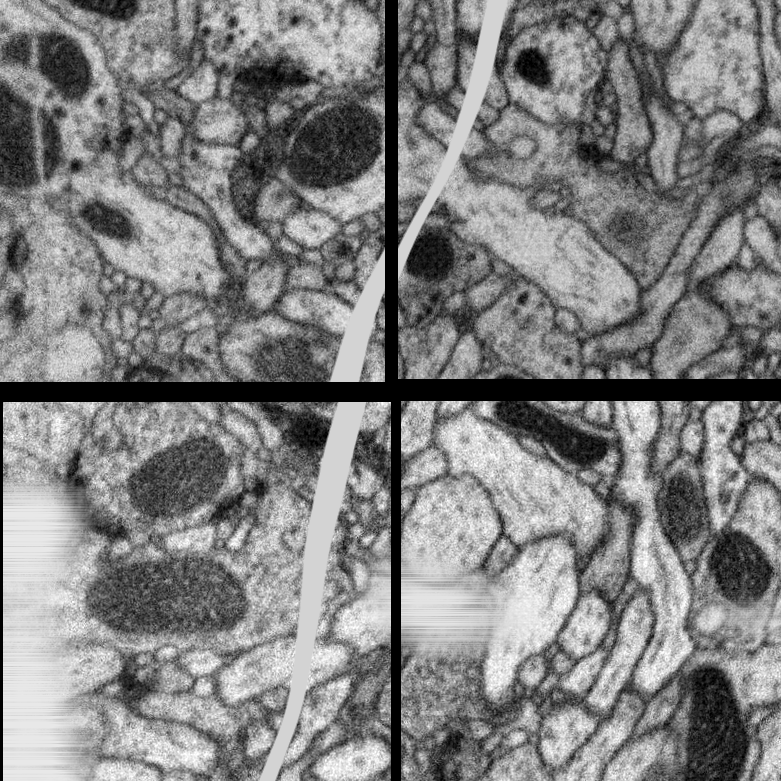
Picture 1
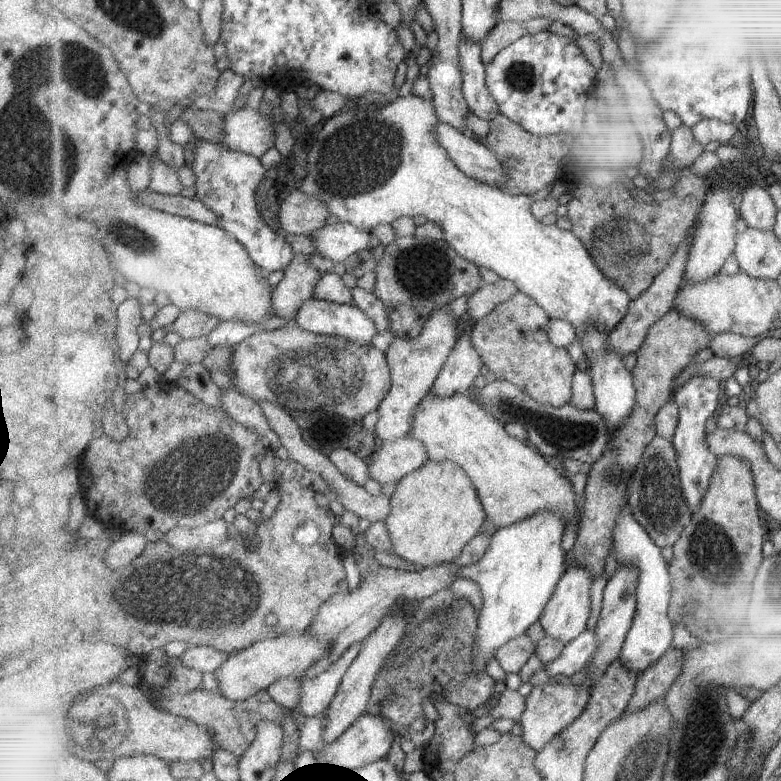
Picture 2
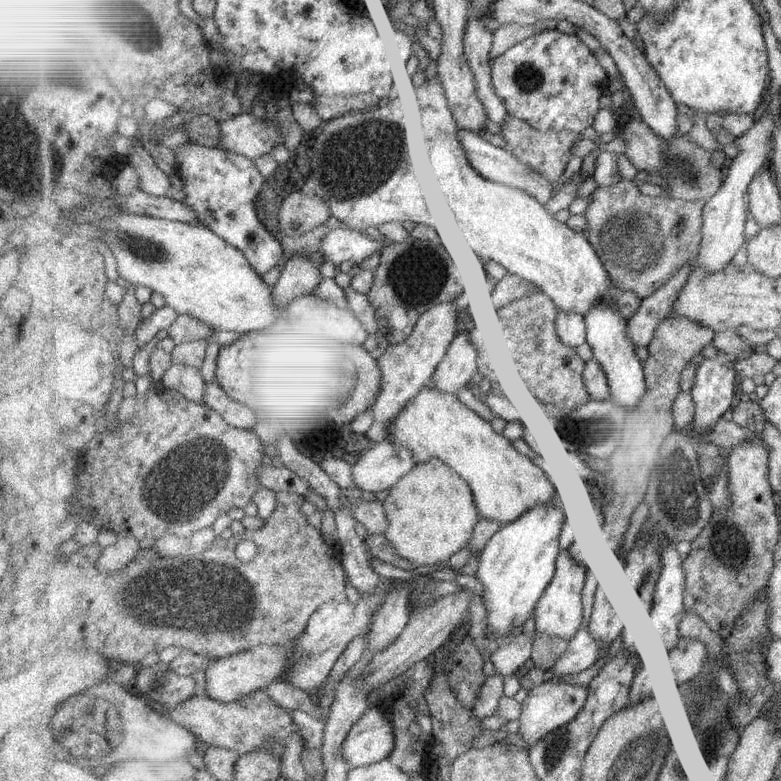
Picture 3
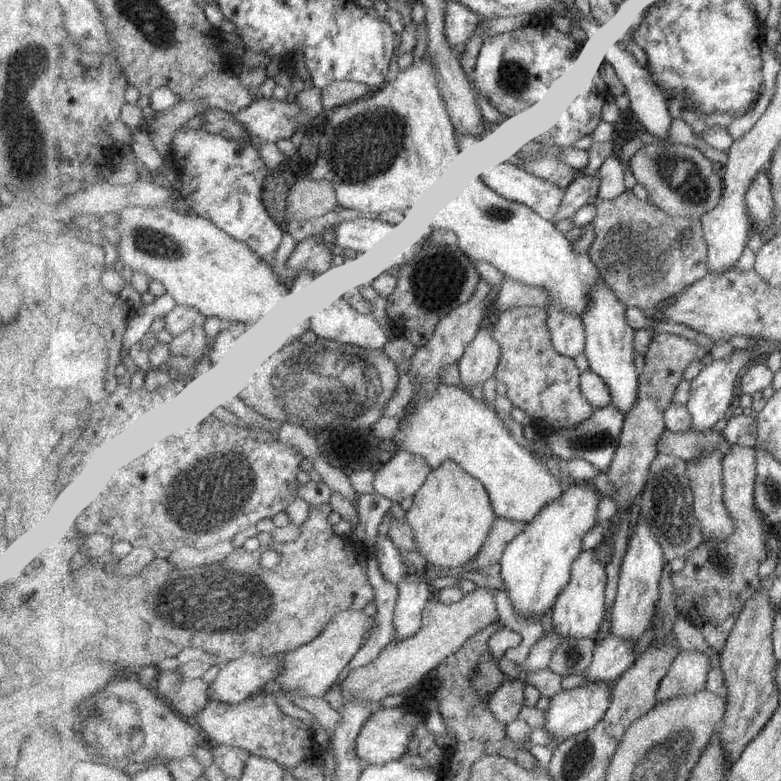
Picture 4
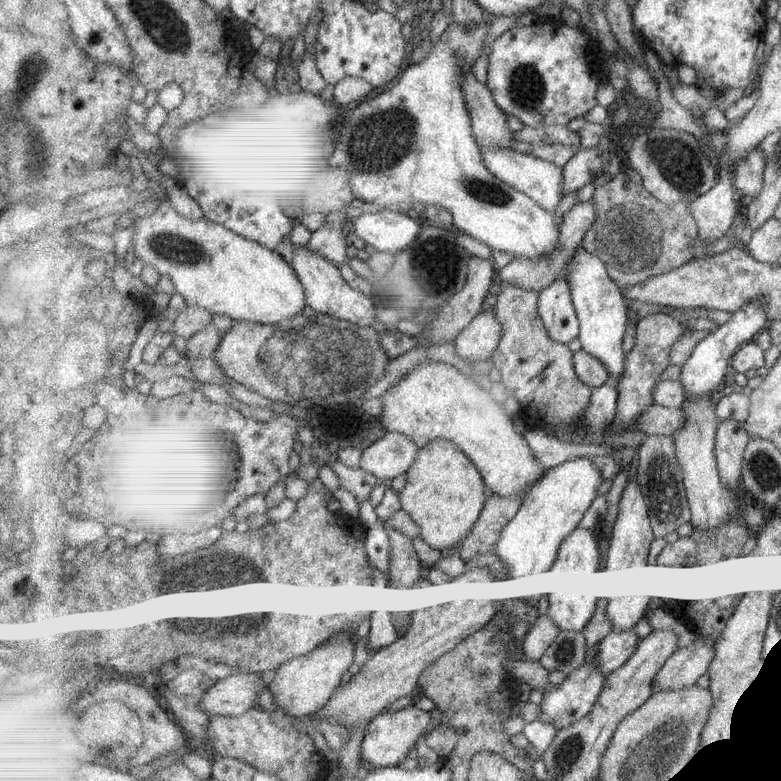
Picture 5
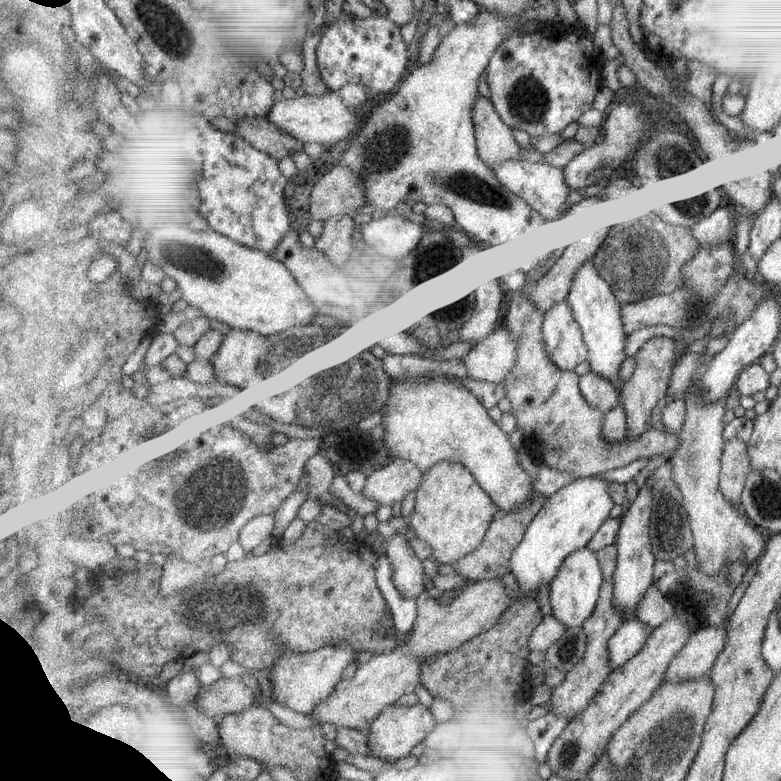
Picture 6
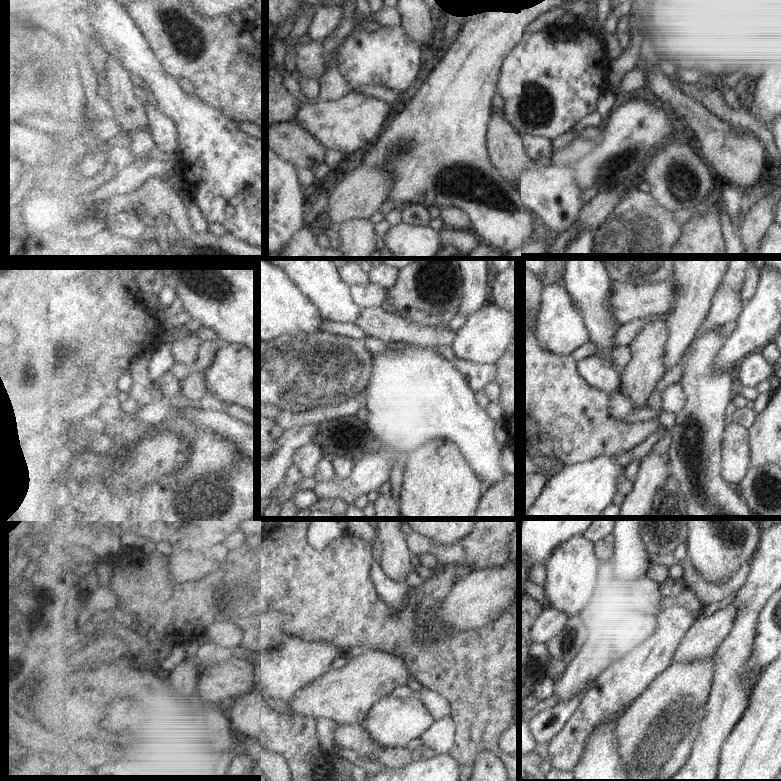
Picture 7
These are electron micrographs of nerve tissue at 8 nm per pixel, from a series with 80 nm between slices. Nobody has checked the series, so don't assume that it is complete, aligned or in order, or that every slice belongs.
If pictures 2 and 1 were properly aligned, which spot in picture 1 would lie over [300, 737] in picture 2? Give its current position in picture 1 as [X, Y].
[308, 749]

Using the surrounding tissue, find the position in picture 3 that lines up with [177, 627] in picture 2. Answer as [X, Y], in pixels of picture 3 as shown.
[168, 630]

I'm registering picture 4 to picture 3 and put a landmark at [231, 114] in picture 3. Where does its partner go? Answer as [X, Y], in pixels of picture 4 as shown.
[232, 103]

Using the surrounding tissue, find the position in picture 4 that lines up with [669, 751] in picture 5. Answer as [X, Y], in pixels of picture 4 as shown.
[680, 755]

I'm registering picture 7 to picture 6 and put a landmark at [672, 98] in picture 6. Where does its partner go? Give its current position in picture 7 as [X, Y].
[677, 102]

